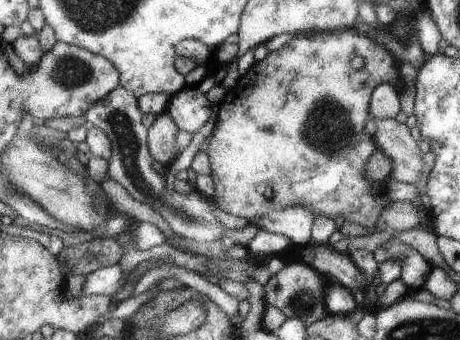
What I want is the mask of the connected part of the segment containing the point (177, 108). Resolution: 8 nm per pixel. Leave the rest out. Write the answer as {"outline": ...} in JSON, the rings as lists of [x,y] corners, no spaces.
{"outline":[[[187,86],[183,91],[171,95],[167,112],[179,129],[195,134],[201,127],[205,127],[213,105],[205,96],[206,93],[199,91],[196,86]]]}

